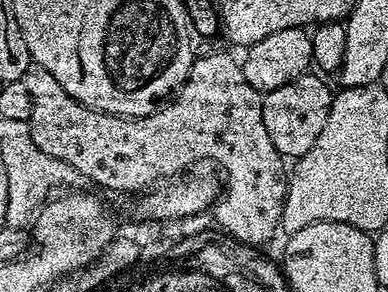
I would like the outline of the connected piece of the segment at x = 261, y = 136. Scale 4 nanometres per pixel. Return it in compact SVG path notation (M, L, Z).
M229 54L194 57L191 72L176 97L166 101L155 113L142 118L120 118L118 114L105 114L102 110L84 106L65 91L63 84L59 84L59 80L55 80L47 68L36 64L30 64L23 81L31 96L28 123L35 144L47 156L71 164L83 179L93 181L105 190L145 192L162 180L173 180L184 175L192 162L201 162L206 158L225 173L223 196L218 197L215 203L216 225L230 239L258 248L264 247L264 242L273 233L278 233L287 193L287 174L281 171L283 155L277 151L275 144L271 144L267 128L263 128L262 91L247 84L247 76L243 76L236 57L233 59Z

